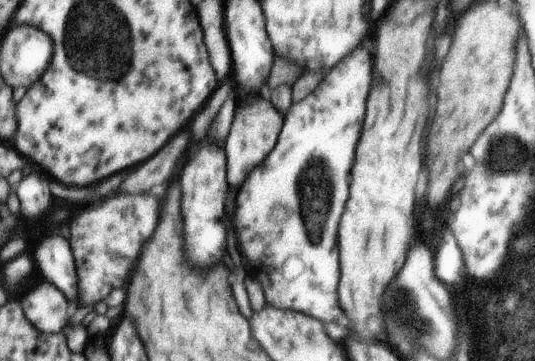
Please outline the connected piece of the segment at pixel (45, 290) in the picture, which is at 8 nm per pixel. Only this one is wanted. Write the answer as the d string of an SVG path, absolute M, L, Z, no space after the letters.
M43 279L40 284L36 284L36 288L28 288L28 292L17 296L23 301L29 319L46 335L62 333L74 311L66 293L55 284Z

